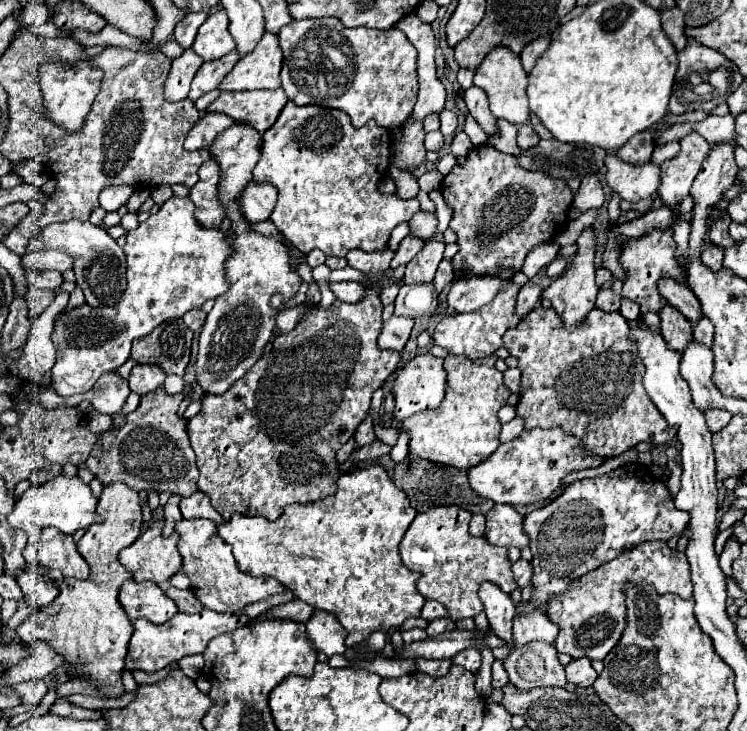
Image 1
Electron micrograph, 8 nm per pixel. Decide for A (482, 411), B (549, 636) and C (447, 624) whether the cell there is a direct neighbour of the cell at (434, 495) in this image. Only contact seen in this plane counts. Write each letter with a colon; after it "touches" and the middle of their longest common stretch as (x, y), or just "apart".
A: touches (438, 462)
B: apart
C: apart

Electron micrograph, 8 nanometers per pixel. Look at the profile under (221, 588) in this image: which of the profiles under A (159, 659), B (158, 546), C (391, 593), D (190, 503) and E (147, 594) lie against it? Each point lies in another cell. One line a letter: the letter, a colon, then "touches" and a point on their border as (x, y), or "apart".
A: touches (221, 612)
B: touches (179, 549)
C: touches (240, 568)
D: touches (201, 518)
E: apart

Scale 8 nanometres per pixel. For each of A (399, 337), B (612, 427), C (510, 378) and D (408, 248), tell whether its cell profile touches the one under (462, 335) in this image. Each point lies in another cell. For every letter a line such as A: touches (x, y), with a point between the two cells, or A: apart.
A: apart
B: touches (506, 330)
C: apart
D: apart

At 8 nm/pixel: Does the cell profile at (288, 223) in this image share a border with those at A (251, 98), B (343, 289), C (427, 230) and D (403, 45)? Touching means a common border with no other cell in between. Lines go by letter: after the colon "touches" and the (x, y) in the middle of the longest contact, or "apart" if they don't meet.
A: touches (277, 117)
B: apart
C: touches (413, 215)
D: touches (342, 111)

